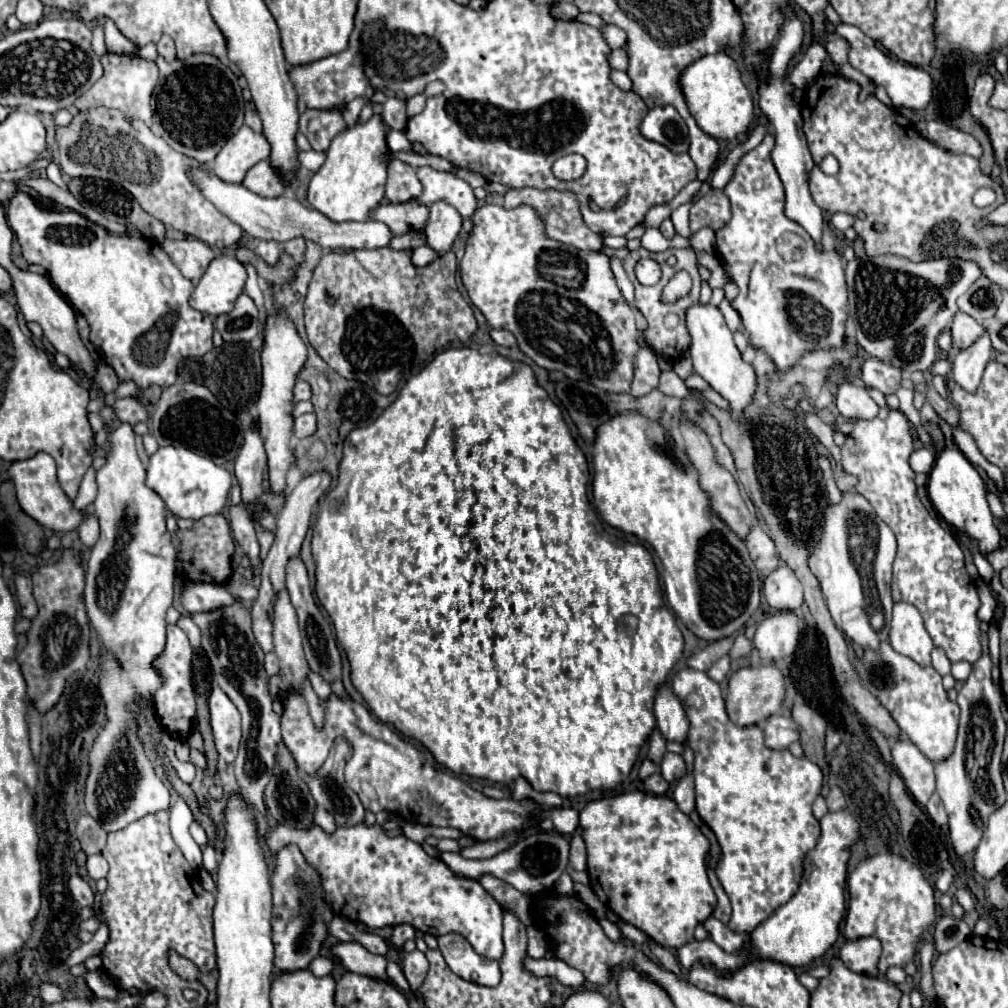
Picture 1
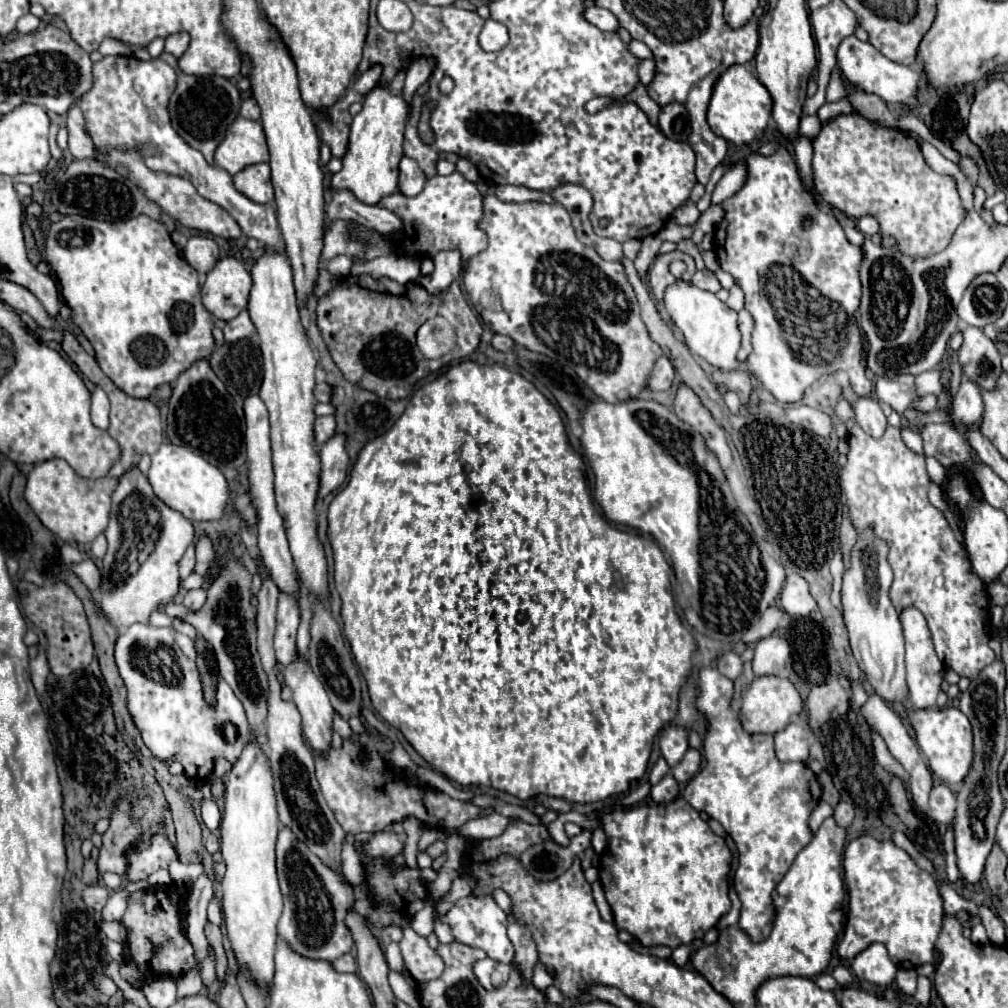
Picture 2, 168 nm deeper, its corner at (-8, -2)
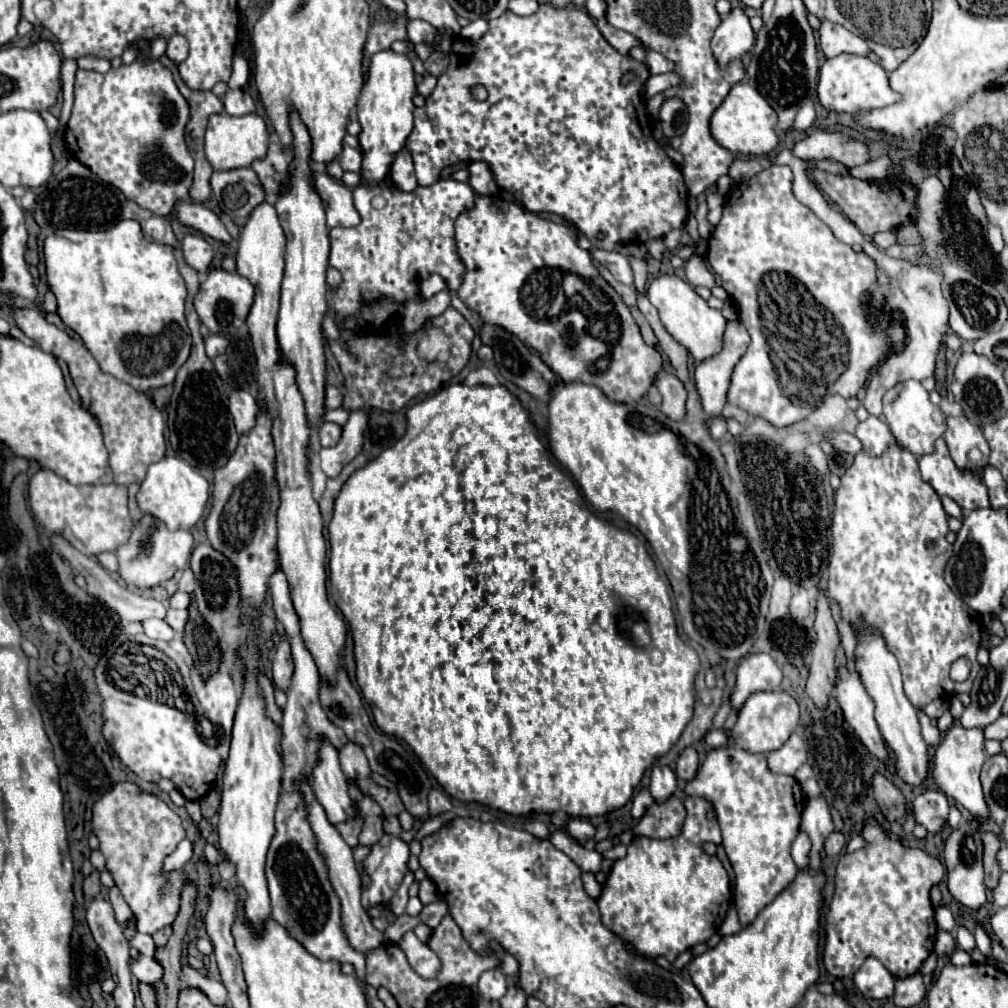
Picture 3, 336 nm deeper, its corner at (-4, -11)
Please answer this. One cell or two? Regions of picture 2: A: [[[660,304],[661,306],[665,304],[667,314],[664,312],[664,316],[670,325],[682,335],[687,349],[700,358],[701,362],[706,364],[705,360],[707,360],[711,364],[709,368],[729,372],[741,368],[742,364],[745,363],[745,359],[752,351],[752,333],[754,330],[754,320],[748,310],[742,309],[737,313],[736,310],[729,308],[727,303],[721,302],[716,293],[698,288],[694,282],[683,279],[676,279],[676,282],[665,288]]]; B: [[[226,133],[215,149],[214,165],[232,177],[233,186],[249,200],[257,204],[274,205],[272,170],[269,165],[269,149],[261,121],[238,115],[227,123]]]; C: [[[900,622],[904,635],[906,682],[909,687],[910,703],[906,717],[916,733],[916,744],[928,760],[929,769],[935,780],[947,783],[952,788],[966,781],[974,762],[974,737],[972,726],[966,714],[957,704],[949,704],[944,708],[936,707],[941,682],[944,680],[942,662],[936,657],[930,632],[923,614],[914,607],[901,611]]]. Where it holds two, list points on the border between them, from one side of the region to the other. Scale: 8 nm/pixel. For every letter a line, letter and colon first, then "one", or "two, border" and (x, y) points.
A: two, border (738, 313), (737, 326), (741, 334), (741, 345), (735, 357), (741, 364)
B: two, border (268, 163), (260, 161), (245, 165), (232, 177)
C: two, border (909, 706), (911, 705), (919, 709), (936, 707)

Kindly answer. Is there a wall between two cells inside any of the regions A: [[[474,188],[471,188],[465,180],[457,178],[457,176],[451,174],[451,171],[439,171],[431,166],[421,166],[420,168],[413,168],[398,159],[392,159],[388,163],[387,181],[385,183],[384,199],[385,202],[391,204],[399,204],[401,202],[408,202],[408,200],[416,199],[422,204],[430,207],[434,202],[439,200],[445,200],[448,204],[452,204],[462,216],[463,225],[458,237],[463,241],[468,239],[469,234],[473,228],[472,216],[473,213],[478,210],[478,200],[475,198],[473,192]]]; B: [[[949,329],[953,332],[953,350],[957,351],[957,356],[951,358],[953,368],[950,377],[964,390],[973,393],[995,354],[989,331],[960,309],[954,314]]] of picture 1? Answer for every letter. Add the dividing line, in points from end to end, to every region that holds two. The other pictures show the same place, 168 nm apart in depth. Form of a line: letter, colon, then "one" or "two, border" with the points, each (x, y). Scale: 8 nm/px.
A: two, border (415, 168), (416, 177), (422, 185), (421, 194), (415, 198)
B: two, border (984, 329), (969, 345), (956, 350)

